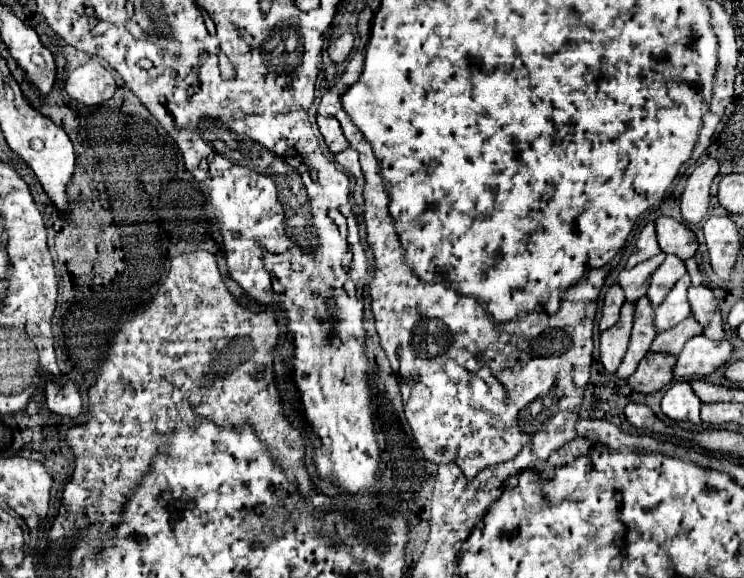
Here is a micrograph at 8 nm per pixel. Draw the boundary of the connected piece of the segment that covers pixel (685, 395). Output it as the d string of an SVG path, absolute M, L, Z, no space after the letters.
M673 382L661 400L663 414L677 422L691 422L701 426L703 422L699 418L699 408L701 402L693 394L689 382Z

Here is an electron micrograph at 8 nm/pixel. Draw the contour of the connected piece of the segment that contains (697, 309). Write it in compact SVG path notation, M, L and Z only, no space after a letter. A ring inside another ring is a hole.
M689 286L687 298L691 304L691 314L703 326L703 334L711 340L723 338L723 318L717 308L717 300L707 286Z

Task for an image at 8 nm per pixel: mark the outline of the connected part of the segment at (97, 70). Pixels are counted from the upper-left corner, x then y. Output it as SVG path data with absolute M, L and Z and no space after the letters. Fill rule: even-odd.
M89 60L85 66L75 68L65 82L67 94L81 104L107 102L113 96L115 88L117 84L111 72L103 68L97 60Z

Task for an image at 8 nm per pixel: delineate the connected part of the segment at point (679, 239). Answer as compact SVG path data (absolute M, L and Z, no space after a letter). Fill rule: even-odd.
M665 216L657 218L655 224L657 224L657 240L659 240L661 252L675 254L681 260L693 258L697 250L697 238L685 224Z

